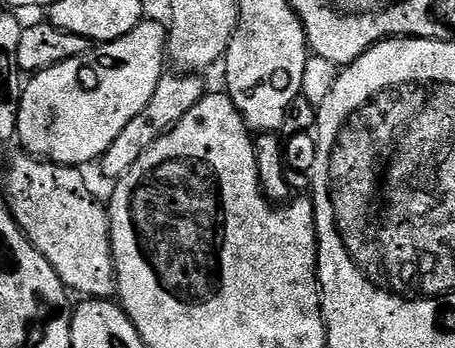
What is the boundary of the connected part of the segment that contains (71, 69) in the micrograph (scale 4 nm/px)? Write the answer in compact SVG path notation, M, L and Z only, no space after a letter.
M146 17L136 25L136 29L132 29L132 33L116 41L95 46L86 55L72 57L60 65L52 65L52 69L31 74L23 86L18 110L16 139L22 142L21 150L33 158L58 163L62 167L81 168L82 163L101 160L112 141L124 133L124 125L128 125L128 121L132 121L132 117L152 101L152 93L156 93L156 85L168 67L167 34L165 22L157 23Z

